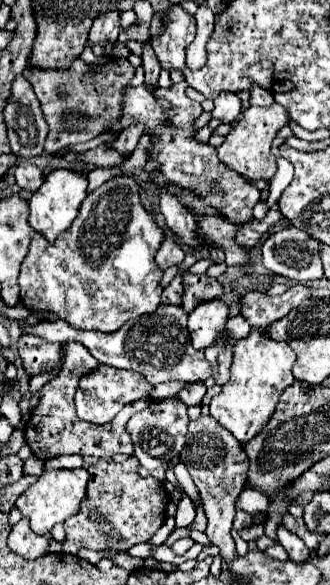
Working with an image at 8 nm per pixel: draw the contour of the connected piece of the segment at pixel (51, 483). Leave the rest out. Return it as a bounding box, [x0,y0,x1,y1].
[16,469,88,535]

